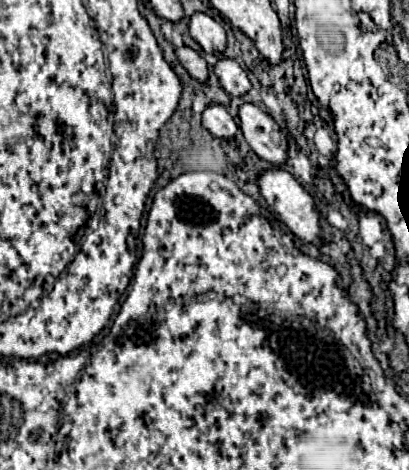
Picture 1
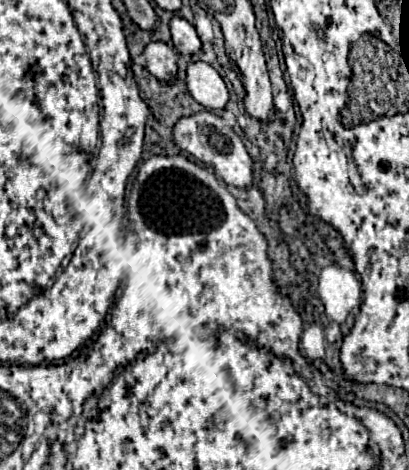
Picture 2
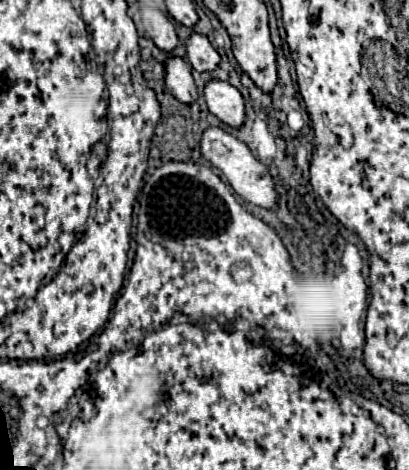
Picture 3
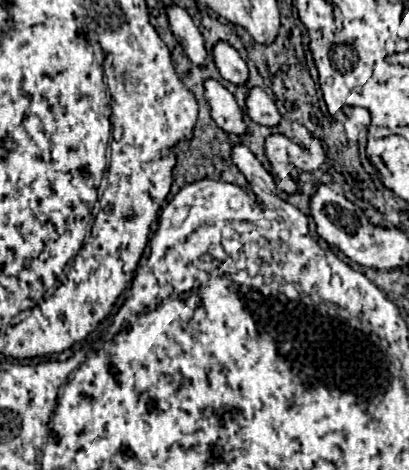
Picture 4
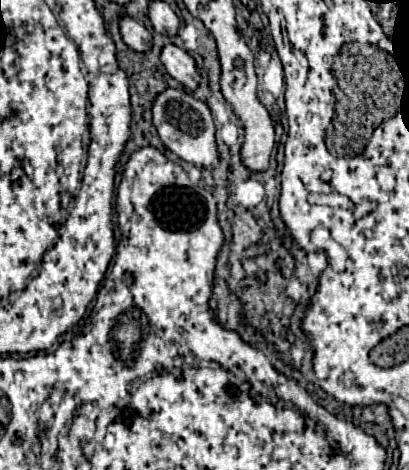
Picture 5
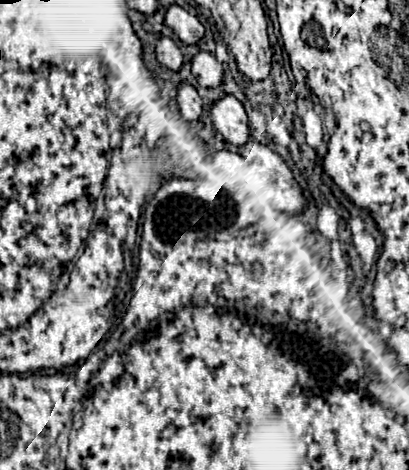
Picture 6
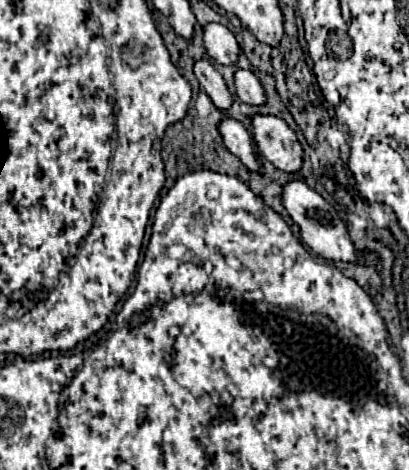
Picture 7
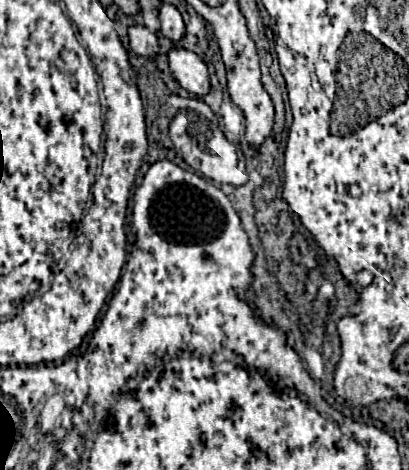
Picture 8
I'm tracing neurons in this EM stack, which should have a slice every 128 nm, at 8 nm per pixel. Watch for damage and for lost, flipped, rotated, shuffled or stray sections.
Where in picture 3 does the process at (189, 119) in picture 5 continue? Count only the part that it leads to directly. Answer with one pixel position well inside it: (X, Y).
(247, 176)

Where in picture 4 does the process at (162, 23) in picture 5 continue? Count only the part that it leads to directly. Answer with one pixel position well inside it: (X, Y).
(263, 109)

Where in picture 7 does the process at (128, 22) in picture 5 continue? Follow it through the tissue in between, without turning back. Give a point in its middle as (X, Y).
(237, 139)

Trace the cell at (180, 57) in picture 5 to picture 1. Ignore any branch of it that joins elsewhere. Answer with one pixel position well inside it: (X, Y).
(269, 141)

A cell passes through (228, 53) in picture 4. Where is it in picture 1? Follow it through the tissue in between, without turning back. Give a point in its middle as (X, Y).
(212, 36)

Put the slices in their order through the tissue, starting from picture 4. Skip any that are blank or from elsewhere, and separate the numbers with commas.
4, 7, 1, 6, 3, 2, 8, 5

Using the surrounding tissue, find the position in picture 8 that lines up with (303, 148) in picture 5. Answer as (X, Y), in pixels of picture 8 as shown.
(297, 141)

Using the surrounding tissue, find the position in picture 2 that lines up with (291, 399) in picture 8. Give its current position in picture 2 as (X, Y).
(281, 388)

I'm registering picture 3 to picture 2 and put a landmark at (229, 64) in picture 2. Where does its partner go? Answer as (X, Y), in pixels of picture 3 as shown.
(233, 68)

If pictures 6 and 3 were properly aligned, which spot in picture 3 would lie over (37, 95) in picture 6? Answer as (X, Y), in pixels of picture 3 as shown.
(38, 82)

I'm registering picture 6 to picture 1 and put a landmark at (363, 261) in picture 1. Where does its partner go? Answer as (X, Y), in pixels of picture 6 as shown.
(364, 248)

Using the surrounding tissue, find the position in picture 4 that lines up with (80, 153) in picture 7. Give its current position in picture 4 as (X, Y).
(75, 161)

